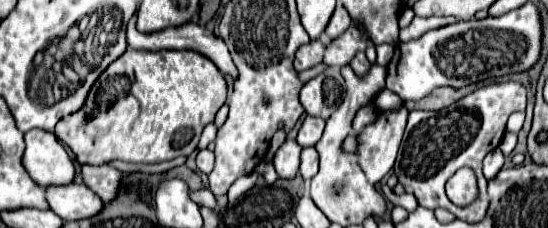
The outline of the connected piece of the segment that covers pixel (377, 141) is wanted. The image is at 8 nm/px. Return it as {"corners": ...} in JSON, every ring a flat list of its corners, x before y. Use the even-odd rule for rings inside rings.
{"corners":[[402,107,400,111,380,111,376,123,368,125,358,137,358,163,370,183,376,185,390,173,398,155,406,117,406,107]]}

